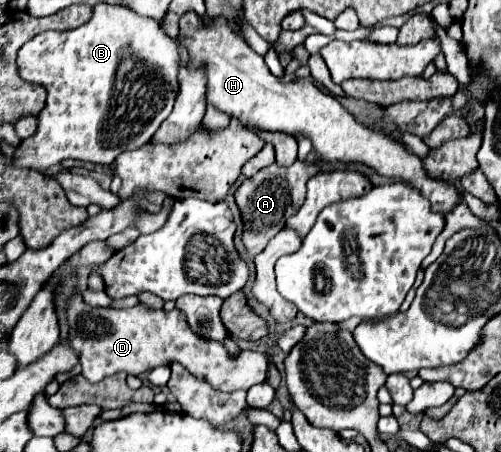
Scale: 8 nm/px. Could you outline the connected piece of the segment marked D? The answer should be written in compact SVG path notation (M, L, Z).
M76 295L70 299L68 305L68 323L70 323L70 343L76 351L80 351L80 365L82 365L82 375L90 383L98 383L108 375L114 375L118 371L124 371L128 375L142 375L148 373L150 369L158 365L170 365L172 361L180 361L192 375L208 381L214 389L218 391L236 391L236 389L250 389L256 383L266 381L266 369L268 369L268 359L262 353L256 351L242 351L240 357L230 359L228 353L224 353L224 347L216 341L204 341L202 337L196 337L190 329L184 317L180 317L178 309L172 309L170 313L164 313L162 309L150 311L142 303L130 309L92 309L84 305L82 295Z

